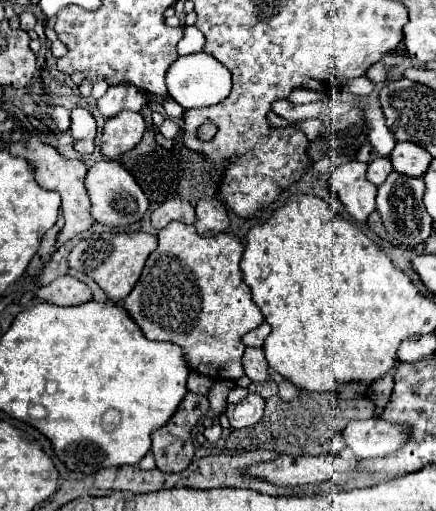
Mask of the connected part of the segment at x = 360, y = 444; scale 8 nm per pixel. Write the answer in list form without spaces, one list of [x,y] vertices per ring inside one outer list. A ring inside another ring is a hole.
[[[382,418],[356,420],[342,430],[342,438],[356,458],[378,458],[402,448],[408,438],[408,428]]]

